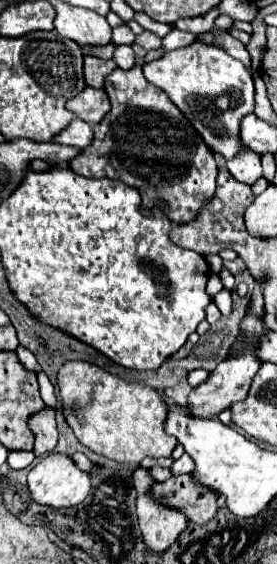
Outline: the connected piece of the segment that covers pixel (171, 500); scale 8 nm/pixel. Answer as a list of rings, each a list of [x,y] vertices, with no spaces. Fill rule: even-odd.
[[[191,473],[155,483],[153,493],[165,505],[181,509],[193,523],[199,525],[209,523],[219,511],[219,495],[215,495],[215,491],[207,491],[207,487],[199,487],[199,483],[195,483],[195,475]]]

